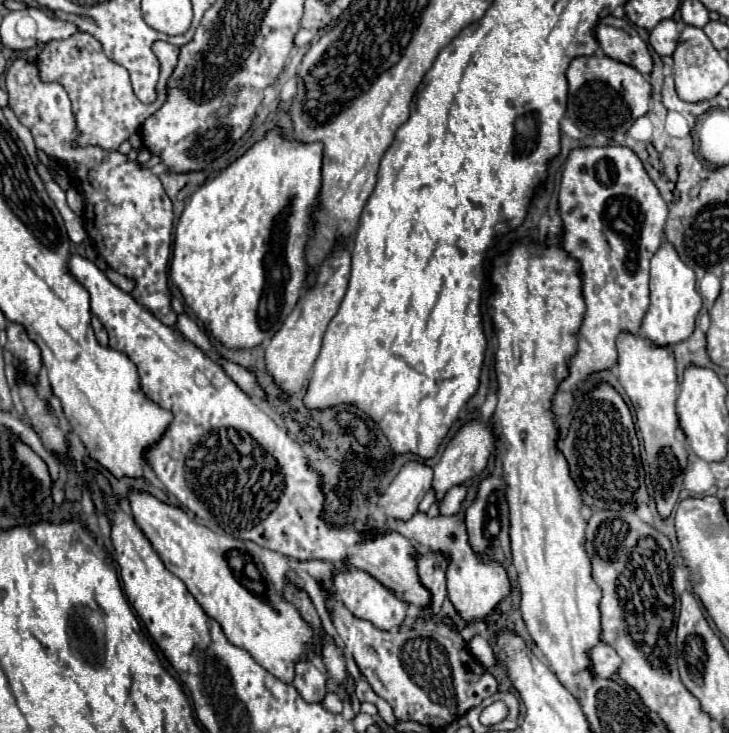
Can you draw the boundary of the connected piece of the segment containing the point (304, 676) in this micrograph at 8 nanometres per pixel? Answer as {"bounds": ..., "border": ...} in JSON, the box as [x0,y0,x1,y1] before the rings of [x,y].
{"bounds":[294,662,326,702],"border":[[[312,662],[296,664],[294,686],[306,702],[322,702],[326,696],[326,676],[320,674]]]}

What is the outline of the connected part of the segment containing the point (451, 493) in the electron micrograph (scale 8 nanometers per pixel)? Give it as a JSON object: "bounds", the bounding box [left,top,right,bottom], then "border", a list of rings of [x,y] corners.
{"bounds":[440,484,468,516],"border":[[[458,484],[458,486],[452,486],[444,498],[440,500],[440,516],[452,516],[452,514],[458,514],[464,506],[464,500],[468,496],[468,488],[464,484]]]}

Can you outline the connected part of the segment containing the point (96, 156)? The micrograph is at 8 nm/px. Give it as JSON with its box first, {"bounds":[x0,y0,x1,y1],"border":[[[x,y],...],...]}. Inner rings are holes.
{"bounds":[6,58,176,328],"border":[[[16,58],[14,64],[6,70],[6,90],[10,96],[10,108],[16,112],[18,120],[32,132],[36,148],[44,150],[50,158],[64,164],[70,172],[72,186],[84,196],[84,228],[96,246],[98,254],[104,258],[104,262],[114,268],[118,274],[134,280],[134,290],[130,292],[132,298],[150,310],[162,324],[176,328],[176,312],[172,310],[172,292],[168,288],[168,260],[170,260],[170,244],[172,244],[172,202],[160,182],[160,178],[148,170],[142,168],[138,162],[130,162],[126,154],[118,150],[104,150],[98,146],[76,146],[76,118],[72,114],[72,106],[68,100],[68,94],[64,92],[62,84],[48,84],[40,80],[38,64],[28,62],[26,58]]]}

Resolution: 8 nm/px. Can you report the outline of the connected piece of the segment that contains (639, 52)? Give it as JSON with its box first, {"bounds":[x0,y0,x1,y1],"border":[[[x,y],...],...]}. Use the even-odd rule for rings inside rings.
{"bounds":[596,16,654,76],"border":[[[614,16],[602,18],[596,28],[596,38],[600,50],[606,56],[634,66],[644,76],[652,72],[654,64],[648,46],[626,18],[614,18]]]}

